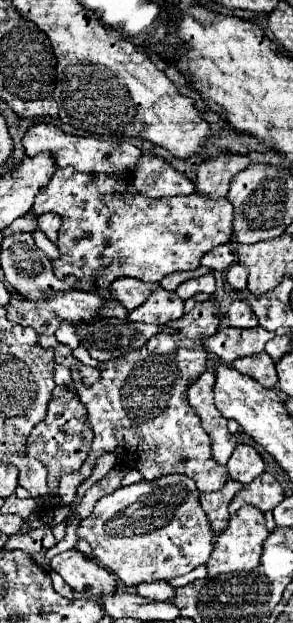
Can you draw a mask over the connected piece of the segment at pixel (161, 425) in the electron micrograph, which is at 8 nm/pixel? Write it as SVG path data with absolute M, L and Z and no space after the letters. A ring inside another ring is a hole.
M210 297L198 303L180 321L168 323L178 335L186 339L176 339L170 333L156 333L144 347L134 349L118 359L100 363L100 379L94 385L84 385L80 381L78 367L72 367L72 379L80 401L88 409L88 423L94 429L94 443L84 465L70 475L60 479L60 501L70 505L76 497L78 487L92 475L96 459L104 453L116 453L118 465L122 469L136 469L146 481L154 481L168 473L182 473L196 481L200 493L210 493L224 487L228 479L226 465L218 465L210 455L210 439L200 427L196 413L188 409L188 381L208 367L208 353L200 341L216 333L222 323L222 313L218 303Z

